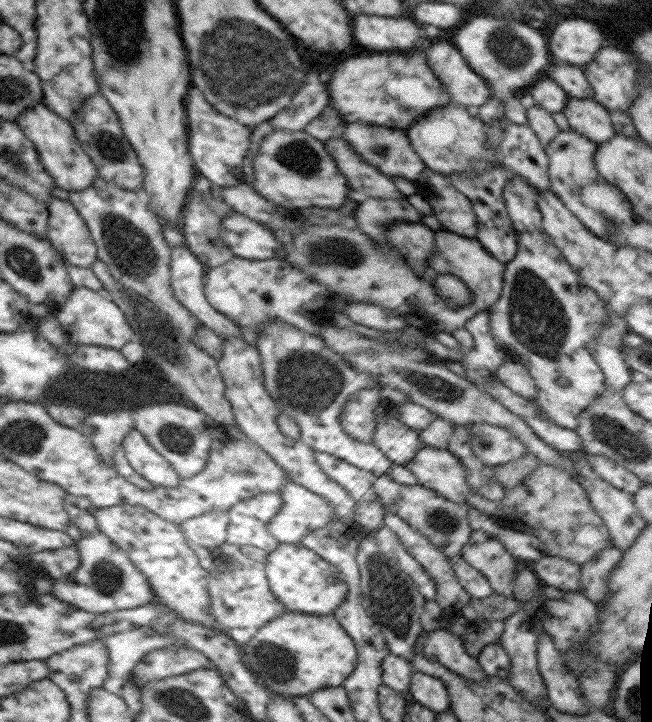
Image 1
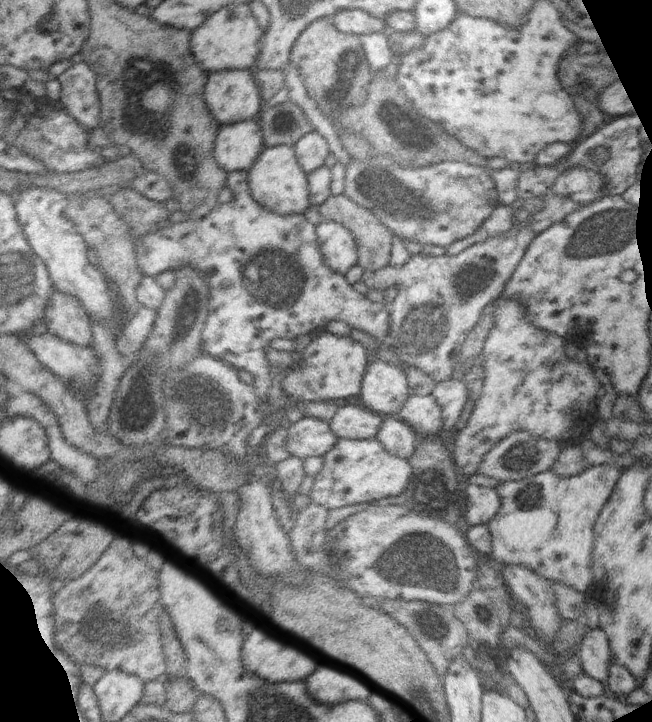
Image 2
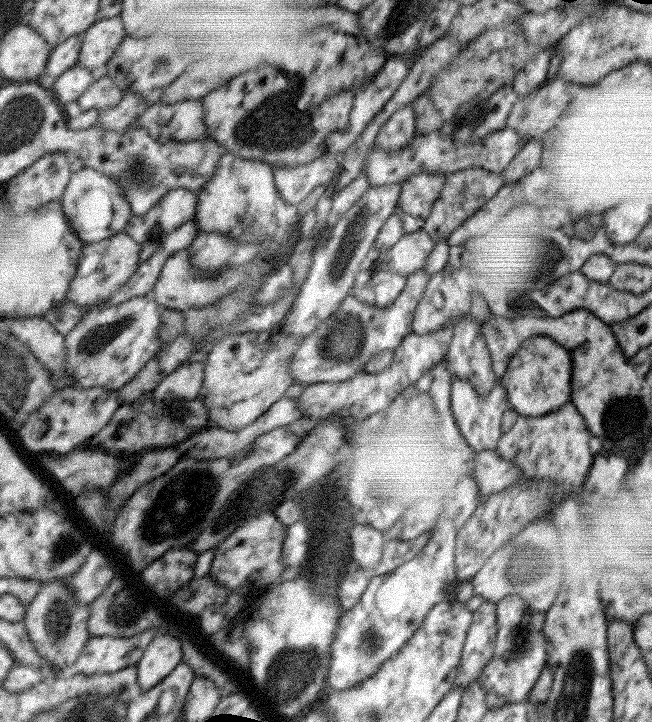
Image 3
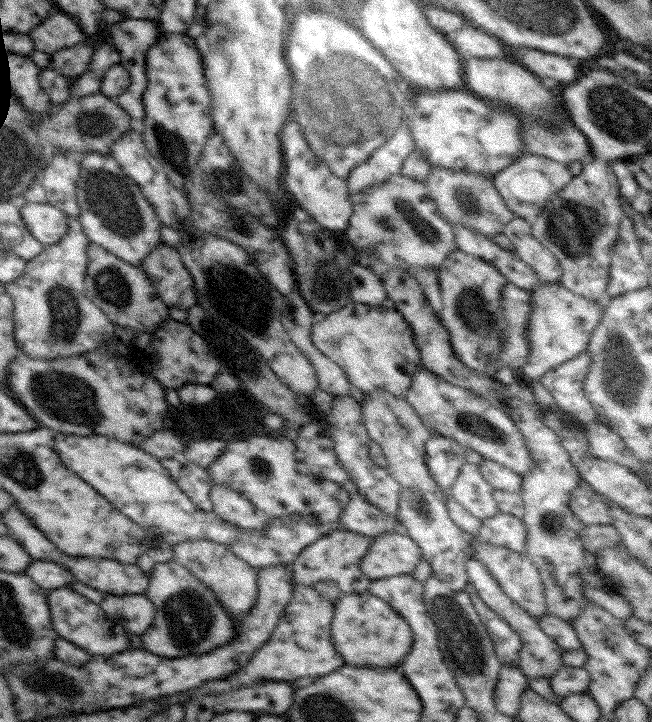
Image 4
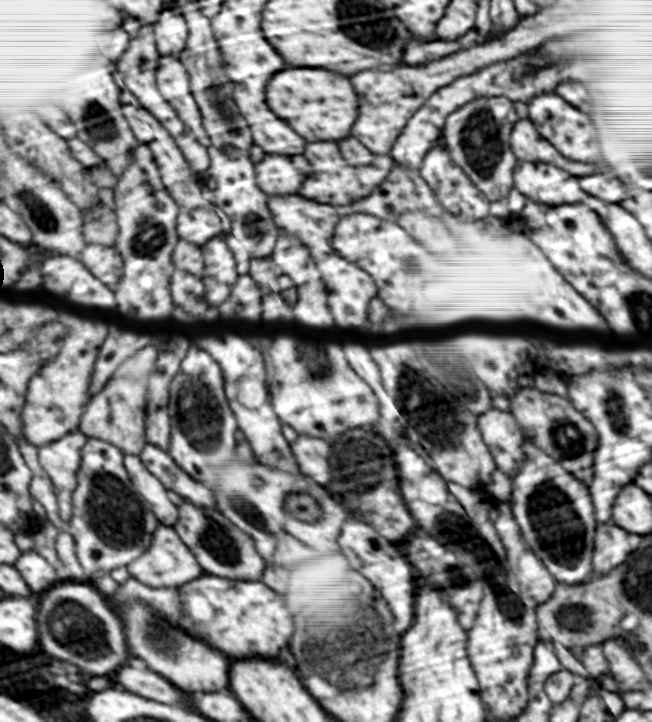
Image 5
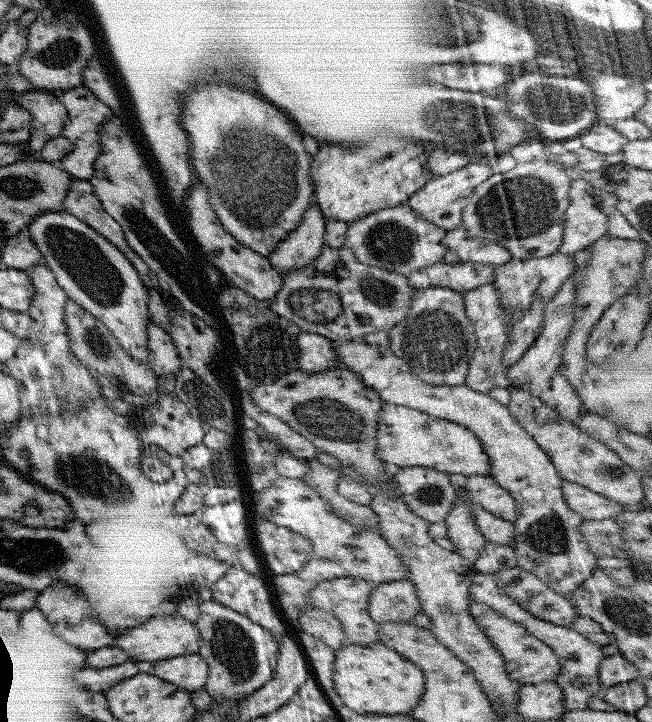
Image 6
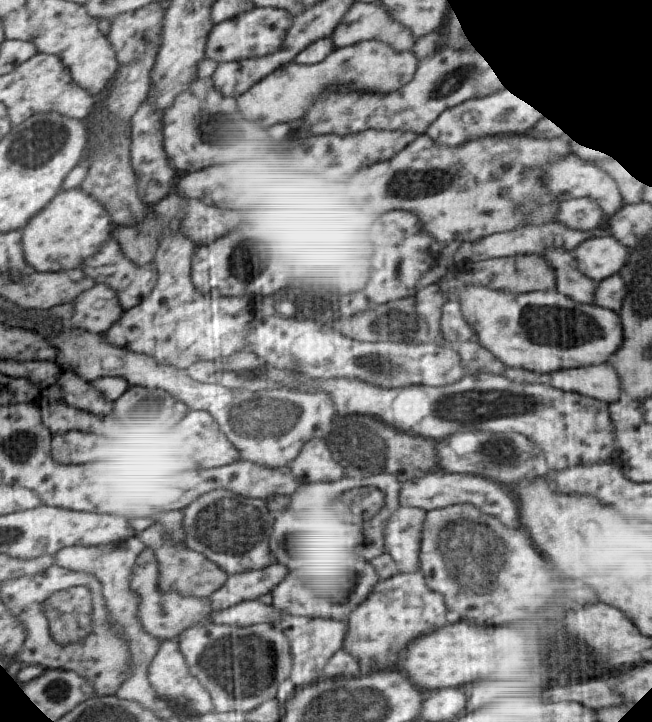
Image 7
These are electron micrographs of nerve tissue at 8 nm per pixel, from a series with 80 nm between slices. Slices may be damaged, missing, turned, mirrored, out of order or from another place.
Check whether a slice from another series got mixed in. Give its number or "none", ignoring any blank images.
2

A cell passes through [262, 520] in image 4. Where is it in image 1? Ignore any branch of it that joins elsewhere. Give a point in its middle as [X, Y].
[142, 456]

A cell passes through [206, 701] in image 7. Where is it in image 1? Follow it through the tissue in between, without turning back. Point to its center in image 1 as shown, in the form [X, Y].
[522, 202]

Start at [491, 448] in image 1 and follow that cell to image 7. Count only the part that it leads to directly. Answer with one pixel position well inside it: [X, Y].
[1, 499]

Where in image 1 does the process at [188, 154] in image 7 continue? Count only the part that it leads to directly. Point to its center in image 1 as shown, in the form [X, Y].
[109, 582]

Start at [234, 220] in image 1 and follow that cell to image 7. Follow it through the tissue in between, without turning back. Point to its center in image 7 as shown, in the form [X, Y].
[313, 464]

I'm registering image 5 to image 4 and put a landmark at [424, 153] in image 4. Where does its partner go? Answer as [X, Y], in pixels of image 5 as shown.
[267, 598]

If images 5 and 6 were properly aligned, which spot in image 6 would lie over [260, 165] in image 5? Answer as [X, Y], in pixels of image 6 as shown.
[413, 602]

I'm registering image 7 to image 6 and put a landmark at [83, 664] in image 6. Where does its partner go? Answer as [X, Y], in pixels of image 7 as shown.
[335, 31]

